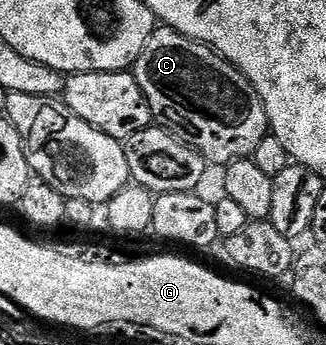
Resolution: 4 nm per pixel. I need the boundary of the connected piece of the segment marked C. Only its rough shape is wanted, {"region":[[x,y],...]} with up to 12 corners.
{"region":[[156,27],[133,71],[152,121],[208,165],[269,134],[225,57]]}

